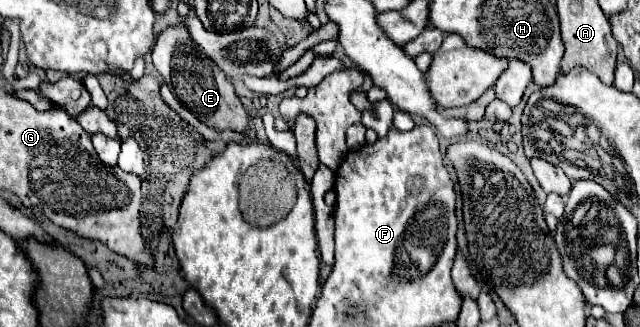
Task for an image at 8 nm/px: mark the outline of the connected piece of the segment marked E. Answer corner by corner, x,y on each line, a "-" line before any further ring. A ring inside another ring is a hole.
177,24
173,28
167,28
159,34
157,44
151,52
155,68
163,74
165,84
171,88
175,98
193,112
205,126
213,128
215,132
245,132
249,126
247,112
241,104
241,100
235,94
233,84
227,80
227,76
211,62
211,58
205,58
205,54
193,46
193,40
189,38
185,24

